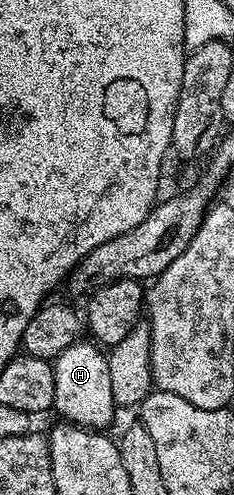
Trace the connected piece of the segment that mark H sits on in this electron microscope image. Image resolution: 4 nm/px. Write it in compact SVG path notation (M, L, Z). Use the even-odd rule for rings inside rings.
M86 340L74 341L72 345L65 347L65 351L61 351L59 357L53 361L55 367L55 404L53 409L54 412L60 413L58 416L62 420L70 421L72 425L80 425L83 429L103 431L108 428L106 425L114 419L115 412L117 412L112 380L109 379L108 354L98 344Z

